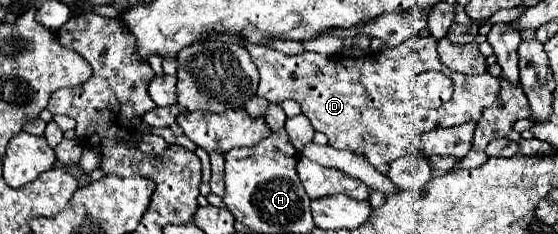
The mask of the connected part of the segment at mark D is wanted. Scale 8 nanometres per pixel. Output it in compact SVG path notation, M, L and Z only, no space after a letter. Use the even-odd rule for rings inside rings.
M415 35L397 47L373 51L371 55L359 59L317 53L289 57L281 51L251 43L245 43L245 49L251 53L251 59L261 75L257 89L259 97L275 105L283 103L285 99L297 101L313 129L323 131L329 137L331 147L363 154L381 173L387 173L395 159L419 153L419 141L425 133L467 121L477 123L483 109L497 101L497 91L501 85L501 79L493 77L489 71L481 75L451 73L437 55L437 39L433 39L433 35ZM425 71L445 73L453 79L455 97L449 99L451 107L443 105L442 109L442 105L419 105L413 93L413 79Z

